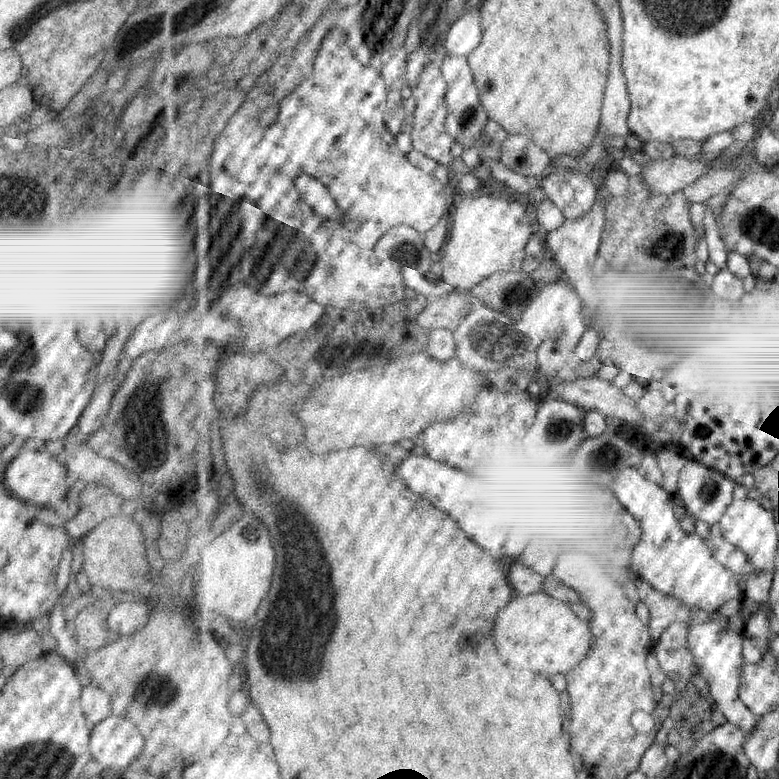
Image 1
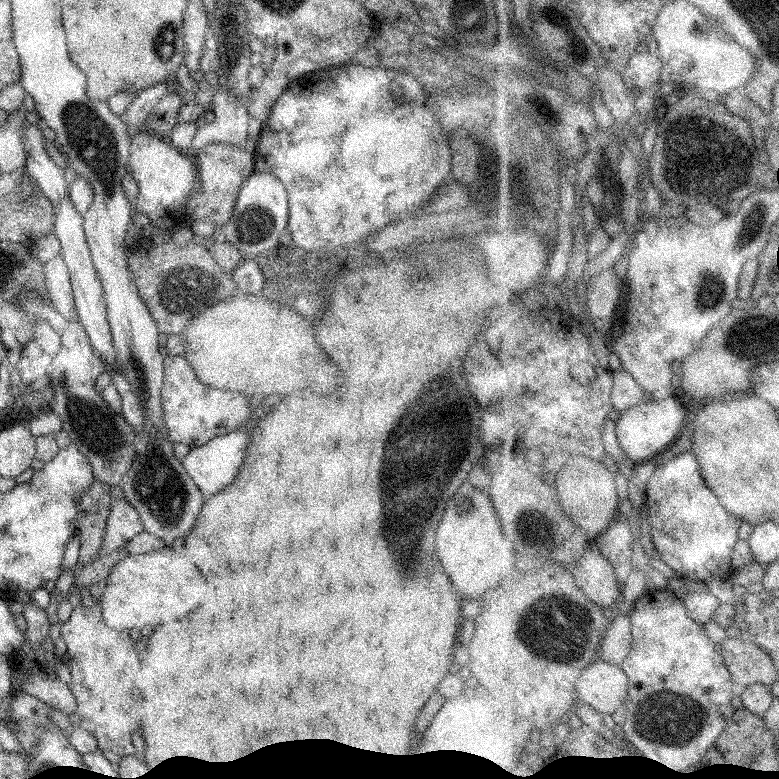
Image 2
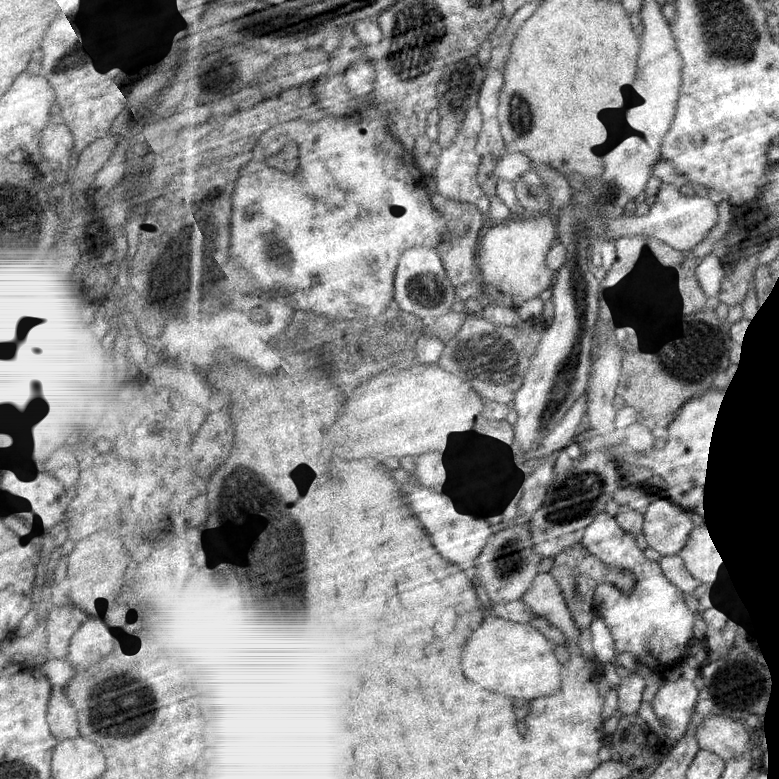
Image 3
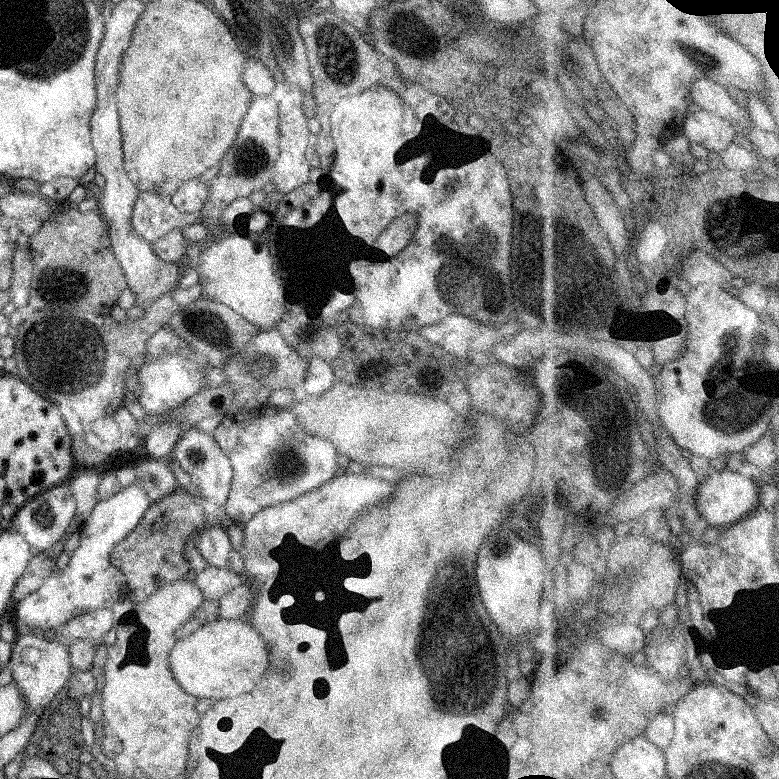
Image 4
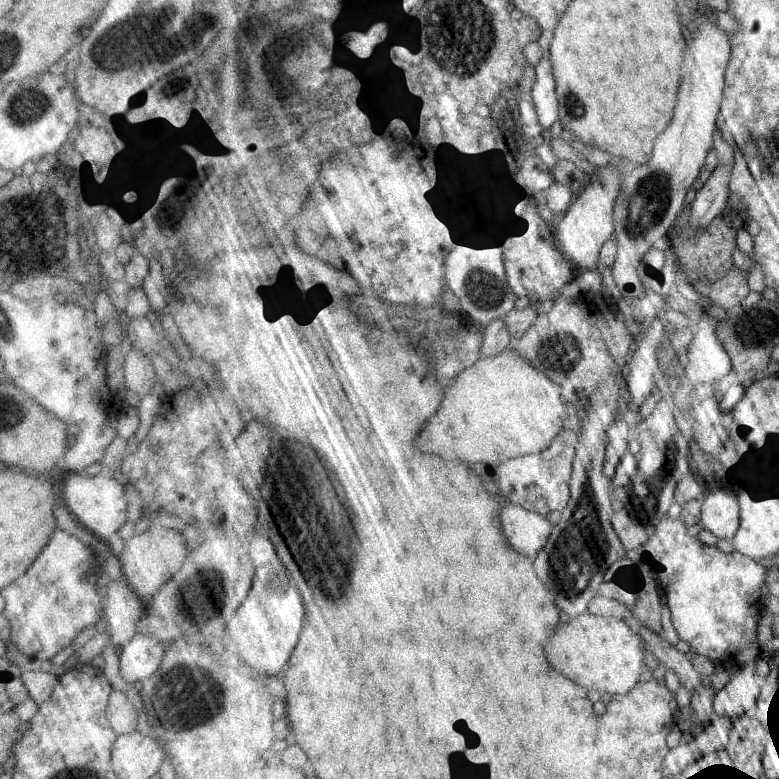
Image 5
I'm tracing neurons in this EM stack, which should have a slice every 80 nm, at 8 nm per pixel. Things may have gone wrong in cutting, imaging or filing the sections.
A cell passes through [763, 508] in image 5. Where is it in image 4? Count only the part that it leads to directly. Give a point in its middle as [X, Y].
[0, 560]

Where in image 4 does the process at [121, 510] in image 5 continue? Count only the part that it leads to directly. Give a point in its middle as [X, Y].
[724, 497]

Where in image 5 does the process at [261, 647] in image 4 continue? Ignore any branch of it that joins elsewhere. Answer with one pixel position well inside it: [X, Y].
[604, 653]

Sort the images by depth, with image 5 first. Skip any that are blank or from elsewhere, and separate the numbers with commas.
5, 2, 3, 1, 4

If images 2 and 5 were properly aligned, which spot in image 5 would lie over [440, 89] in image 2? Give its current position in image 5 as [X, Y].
[293, 159]

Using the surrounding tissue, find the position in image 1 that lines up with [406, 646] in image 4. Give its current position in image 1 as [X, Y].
[346, 624]

